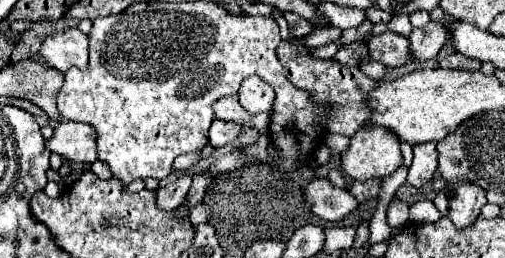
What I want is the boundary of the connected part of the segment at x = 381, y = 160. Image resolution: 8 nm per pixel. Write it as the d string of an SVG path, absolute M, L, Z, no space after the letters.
M363 125L353 137L349 149L341 155L343 171L355 181L387 177L401 165L397 135L379 125Z

